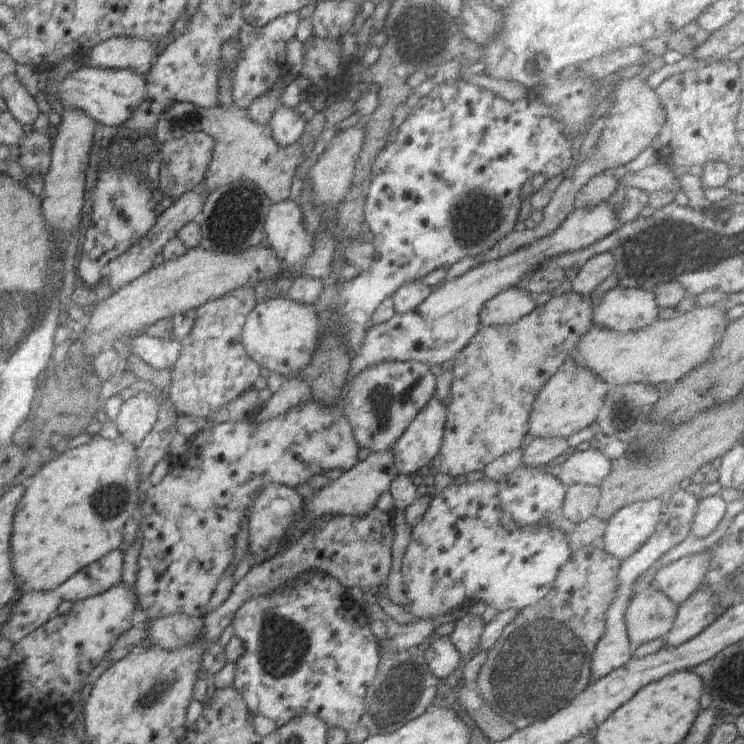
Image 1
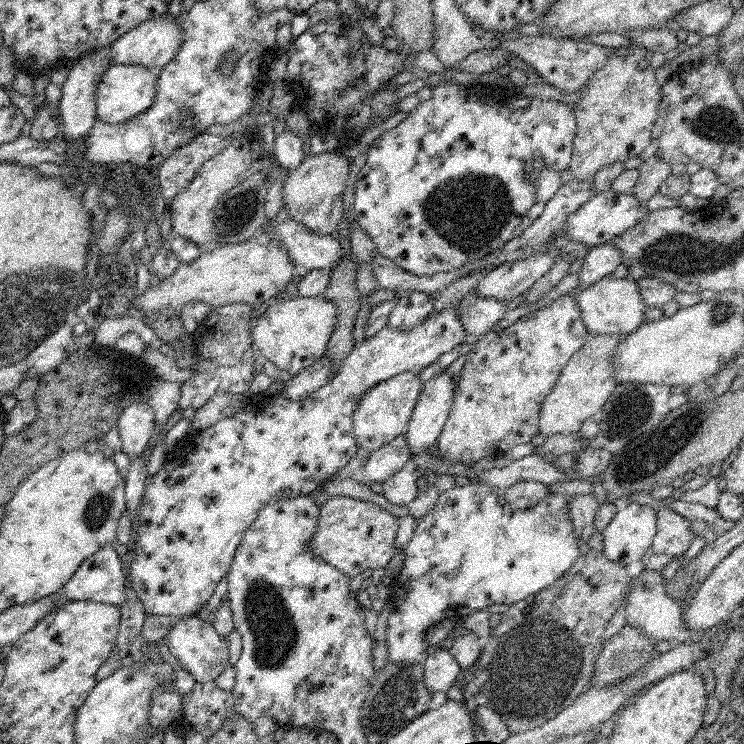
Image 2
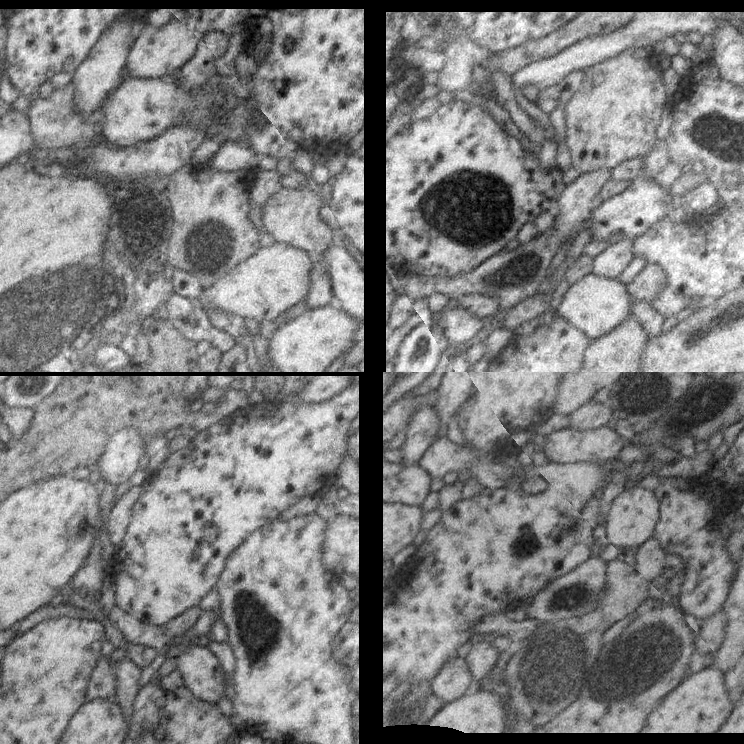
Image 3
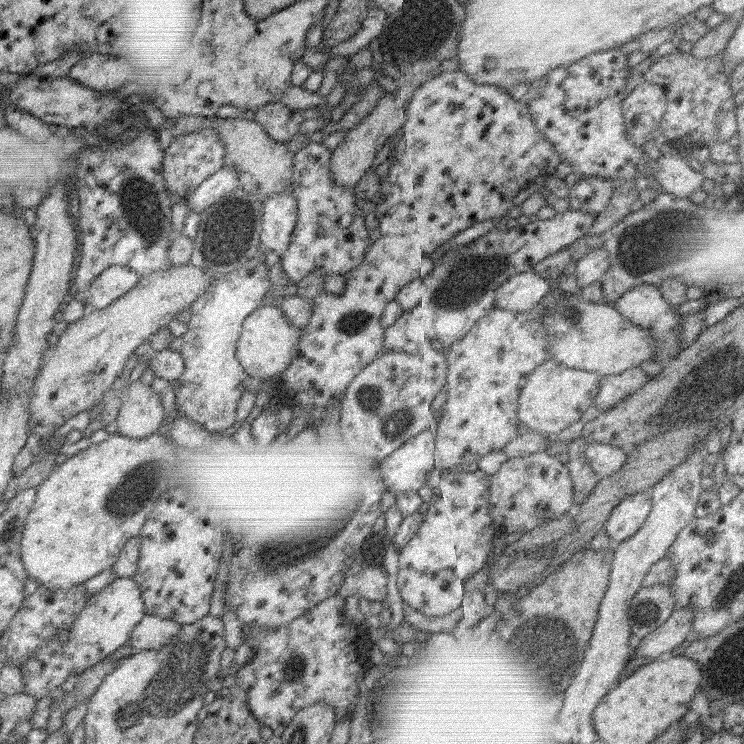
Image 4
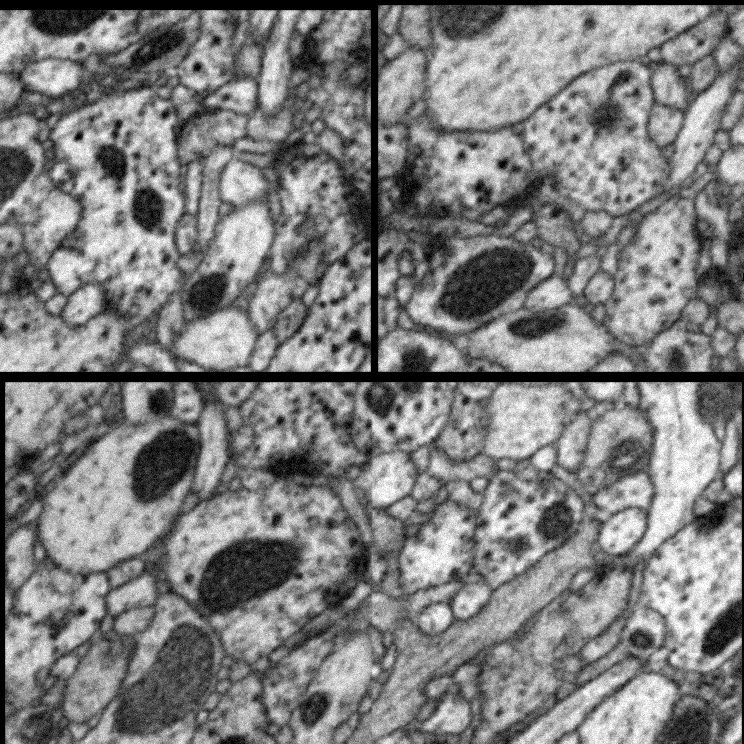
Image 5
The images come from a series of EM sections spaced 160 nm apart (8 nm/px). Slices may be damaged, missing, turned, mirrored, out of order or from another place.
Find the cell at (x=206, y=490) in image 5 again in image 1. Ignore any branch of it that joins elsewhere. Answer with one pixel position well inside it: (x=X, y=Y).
(x=213, y=370)

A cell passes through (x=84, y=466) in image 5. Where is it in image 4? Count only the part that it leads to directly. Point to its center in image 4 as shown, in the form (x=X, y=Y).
(x=83, y=514)

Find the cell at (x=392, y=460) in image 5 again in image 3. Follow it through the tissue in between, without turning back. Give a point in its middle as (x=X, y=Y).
(x=457, y=386)

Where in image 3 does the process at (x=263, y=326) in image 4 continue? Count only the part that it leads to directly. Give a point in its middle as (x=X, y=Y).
(x=303, y=350)

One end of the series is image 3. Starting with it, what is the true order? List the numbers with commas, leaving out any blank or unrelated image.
3, 2, 1, 4, 5

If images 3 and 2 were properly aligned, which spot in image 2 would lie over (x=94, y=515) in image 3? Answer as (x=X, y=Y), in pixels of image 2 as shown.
(x=101, y=503)

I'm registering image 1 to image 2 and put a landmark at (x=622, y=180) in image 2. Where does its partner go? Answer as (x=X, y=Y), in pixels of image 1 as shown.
(x=622, y=180)

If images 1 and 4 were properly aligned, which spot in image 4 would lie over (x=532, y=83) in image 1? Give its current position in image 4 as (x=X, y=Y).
(x=532, y=73)

